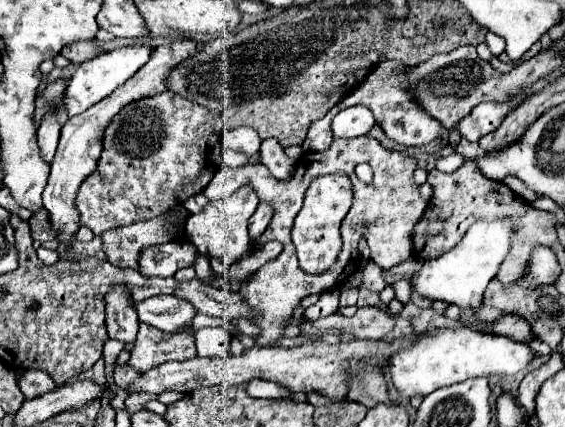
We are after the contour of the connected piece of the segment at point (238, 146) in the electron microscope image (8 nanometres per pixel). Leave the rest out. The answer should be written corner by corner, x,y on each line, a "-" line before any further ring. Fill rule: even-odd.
238,127
238,129
232,129
224,135
224,145
232,151
238,151
238,153
244,153
248,157
256,155
258,149
260,149
260,135
250,129
250,127

